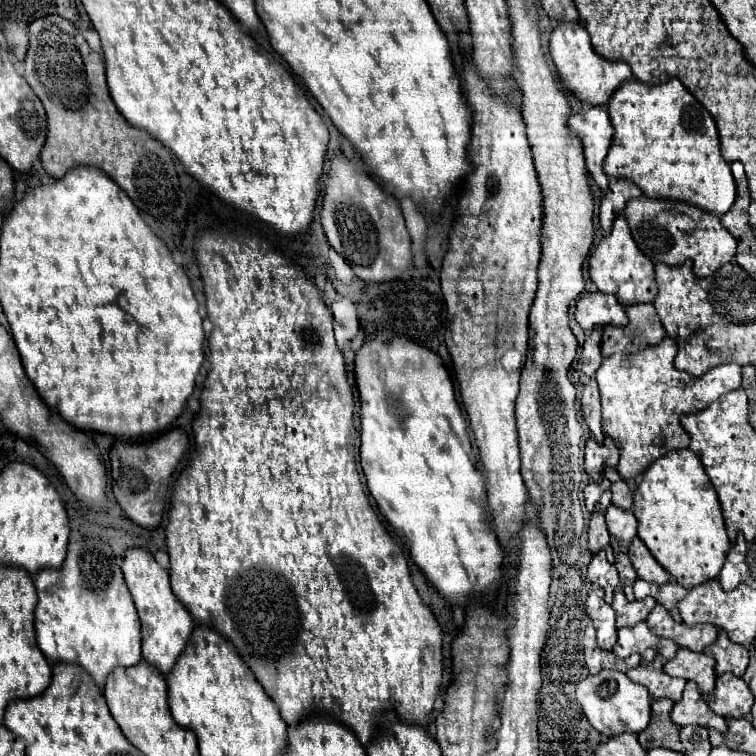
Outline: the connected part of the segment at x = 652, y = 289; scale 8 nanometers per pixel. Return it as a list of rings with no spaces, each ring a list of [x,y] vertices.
[[[619,215],[613,223],[613,229],[607,237],[601,239],[597,249],[589,257],[589,275],[591,281],[597,285],[601,293],[613,293],[621,305],[635,305],[635,303],[649,303],[657,295],[657,283],[655,283],[655,271],[653,261],[645,257],[639,247],[635,245],[627,221],[623,215]]]

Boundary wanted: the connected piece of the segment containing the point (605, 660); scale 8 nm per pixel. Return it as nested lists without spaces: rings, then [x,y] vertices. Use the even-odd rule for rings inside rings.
[[[589,625],[585,629],[585,635],[583,635],[583,649],[585,649],[585,663],[587,663],[587,669],[591,675],[599,673],[601,669],[615,669],[619,665],[619,671],[627,673],[627,665],[621,657],[615,657],[613,651],[603,651],[599,645],[597,645],[597,639],[595,639],[595,629]]]

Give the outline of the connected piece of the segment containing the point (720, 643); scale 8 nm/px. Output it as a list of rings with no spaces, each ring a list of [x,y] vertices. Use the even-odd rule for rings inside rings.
[[[719,629],[719,637],[709,647],[709,651],[717,661],[717,665],[715,665],[717,675],[729,671],[729,673],[733,673],[737,677],[743,677],[743,673],[745,673],[745,669],[749,665],[749,651],[743,645],[731,643],[723,629]]]

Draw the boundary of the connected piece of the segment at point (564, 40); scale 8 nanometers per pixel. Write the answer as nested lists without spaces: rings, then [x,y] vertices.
[[[559,23],[549,37],[549,53],[553,57],[553,63],[557,65],[559,77],[563,81],[563,85],[573,91],[577,95],[577,99],[587,101],[591,105],[603,105],[609,101],[609,97],[615,93],[615,89],[633,77],[631,67],[623,61],[607,61],[605,57],[597,55],[587,29],[581,23]]]

